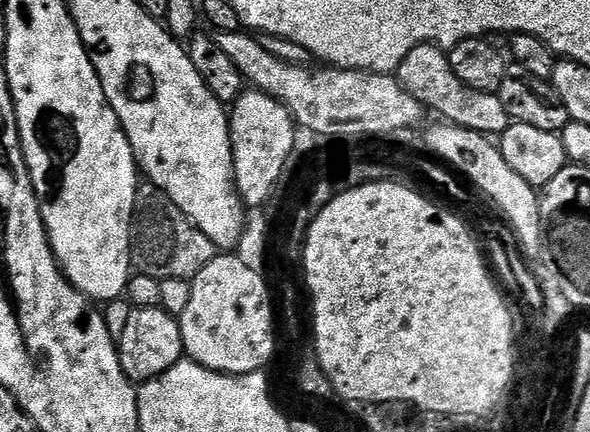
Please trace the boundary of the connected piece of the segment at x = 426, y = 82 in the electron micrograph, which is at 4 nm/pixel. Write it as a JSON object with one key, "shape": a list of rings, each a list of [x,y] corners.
{"shape":[[[419,45],[402,59],[398,70],[398,80],[418,103],[422,103],[425,110],[437,113],[437,118],[443,119],[449,125],[461,125],[475,133],[485,135],[499,135],[505,133],[508,126],[513,124],[510,115],[506,115],[506,107],[502,107],[502,99],[494,93],[474,91],[474,87],[466,87],[458,75],[454,75],[454,67],[450,67],[448,55],[438,45]]]}

